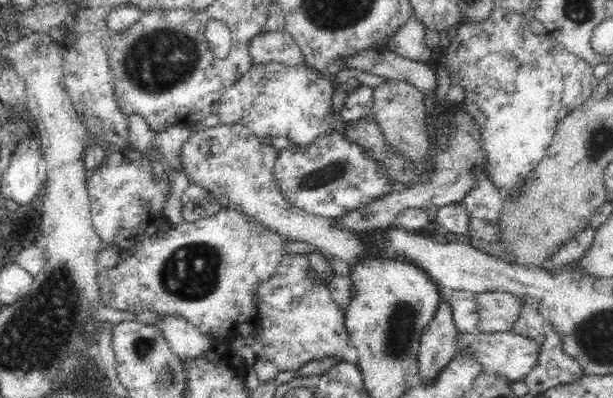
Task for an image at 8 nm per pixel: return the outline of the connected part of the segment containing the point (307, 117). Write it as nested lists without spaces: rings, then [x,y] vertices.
[[[278,61],[252,63],[239,81],[224,90],[218,108],[220,124],[242,124],[258,138],[287,137],[291,147],[305,148],[315,144],[317,137],[331,133],[338,124],[332,110],[336,88],[331,80],[306,62],[299,65],[283,65]]]

